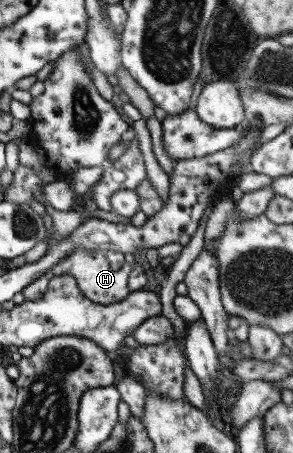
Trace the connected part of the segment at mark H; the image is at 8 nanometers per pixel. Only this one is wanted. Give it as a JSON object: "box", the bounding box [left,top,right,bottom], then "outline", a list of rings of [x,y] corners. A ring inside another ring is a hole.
{"box":[20,249,131,305],"outline":[[[76,249],[70,251],[69,255],[60,259],[53,267],[45,271],[43,275],[35,279],[31,284],[27,285],[20,292],[25,300],[34,302],[43,297],[46,292],[47,283],[53,276],[61,276],[67,274],[73,277],[77,282],[77,288],[81,293],[96,304],[107,305],[120,302],[127,297],[131,291],[127,288],[127,276],[130,272],[130,266],[123,260],[122,253],[118,251],[107,251],[106,249]]]}

